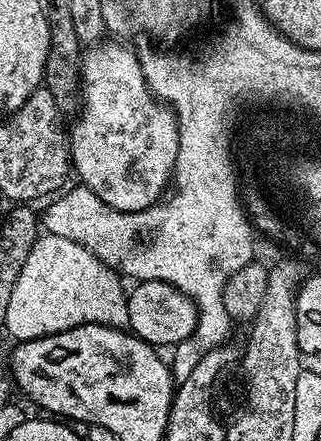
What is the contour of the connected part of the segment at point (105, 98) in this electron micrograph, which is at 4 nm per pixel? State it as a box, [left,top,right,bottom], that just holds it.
[68,41,178,211]

